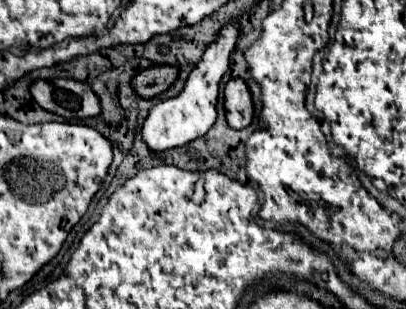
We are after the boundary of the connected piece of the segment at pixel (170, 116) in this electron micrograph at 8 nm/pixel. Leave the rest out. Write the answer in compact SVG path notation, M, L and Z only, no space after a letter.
M235 22L227 24L221 30L217 42L213 42L205 50L203 60L189 74L183 92L179 96L175 96L175 98L163 100L163 102L159 102L157 106L151 108L151 112L149 112L149 116L147 116L145 124L143 124L143 140L147 142L147 146L151 150L163 152L163 150L169 150L169 148L177 148L177 146L189 144L195 138L201 138L205 132L209 132L209 128L215 124L215 120L217 120L219 82L221 82L223 74L229 68L229 54L231 54L233 46L235 46L237 34L239 34L239 26Z

